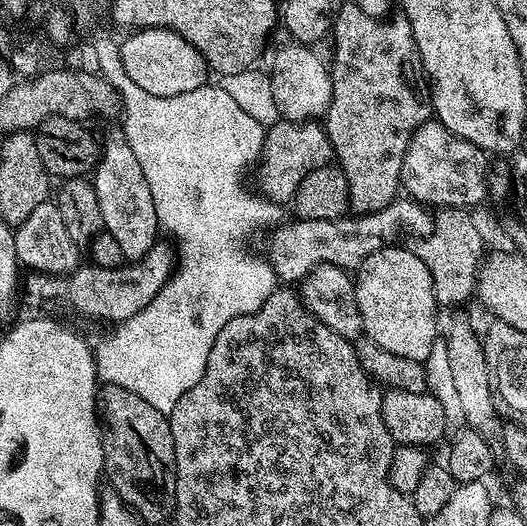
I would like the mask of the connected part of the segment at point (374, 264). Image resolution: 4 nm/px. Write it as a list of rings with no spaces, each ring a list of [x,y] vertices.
[[[403,245],[383,247],[365,257],[354,280],[363,335],[381,345],[381,349],[397,353],[397,357],[409,357],[409,361],[424,364],[435,339],[441,335],[441,311],[435,302],[433,277],[425,261],[421,261],[414,250],[407,248],[406,251]]]

